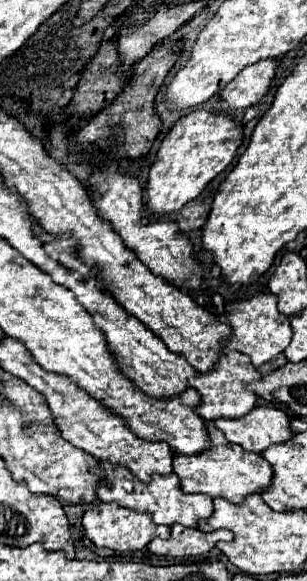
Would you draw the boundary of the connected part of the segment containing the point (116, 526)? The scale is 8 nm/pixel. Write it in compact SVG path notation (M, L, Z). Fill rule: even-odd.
M99 503L83 515L83 527L87 531L87 537L97 547L107 547L113 551L139 551L143 549L151 539L157 537L157 525L147 513L139 513L127 507L121 507L119 503Z

